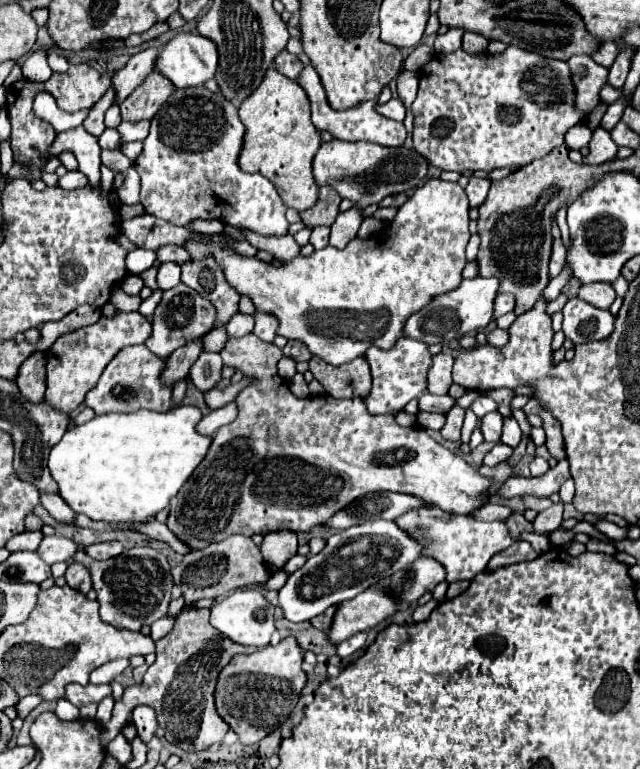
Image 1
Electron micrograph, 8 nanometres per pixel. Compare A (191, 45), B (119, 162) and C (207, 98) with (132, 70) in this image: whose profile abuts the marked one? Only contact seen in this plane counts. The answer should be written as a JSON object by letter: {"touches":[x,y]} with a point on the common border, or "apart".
{"A":{"touches":[155,59]},"B":"apart","C":"apart"}

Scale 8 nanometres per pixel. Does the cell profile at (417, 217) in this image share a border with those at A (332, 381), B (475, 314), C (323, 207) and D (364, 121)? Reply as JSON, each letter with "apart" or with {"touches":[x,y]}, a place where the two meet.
{"A":{"touches":[333,364]},"B":{"touches":[429,304]},"C":"apart","D":"apart"}

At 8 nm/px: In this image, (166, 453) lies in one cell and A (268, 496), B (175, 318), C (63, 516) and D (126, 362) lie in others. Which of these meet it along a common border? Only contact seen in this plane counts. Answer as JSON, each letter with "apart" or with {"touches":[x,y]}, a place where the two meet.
{"A":{"touches":[192,473]},"B":"apart","C":{"touches":[66,503]},"D":{"touches":[136,410]}}

